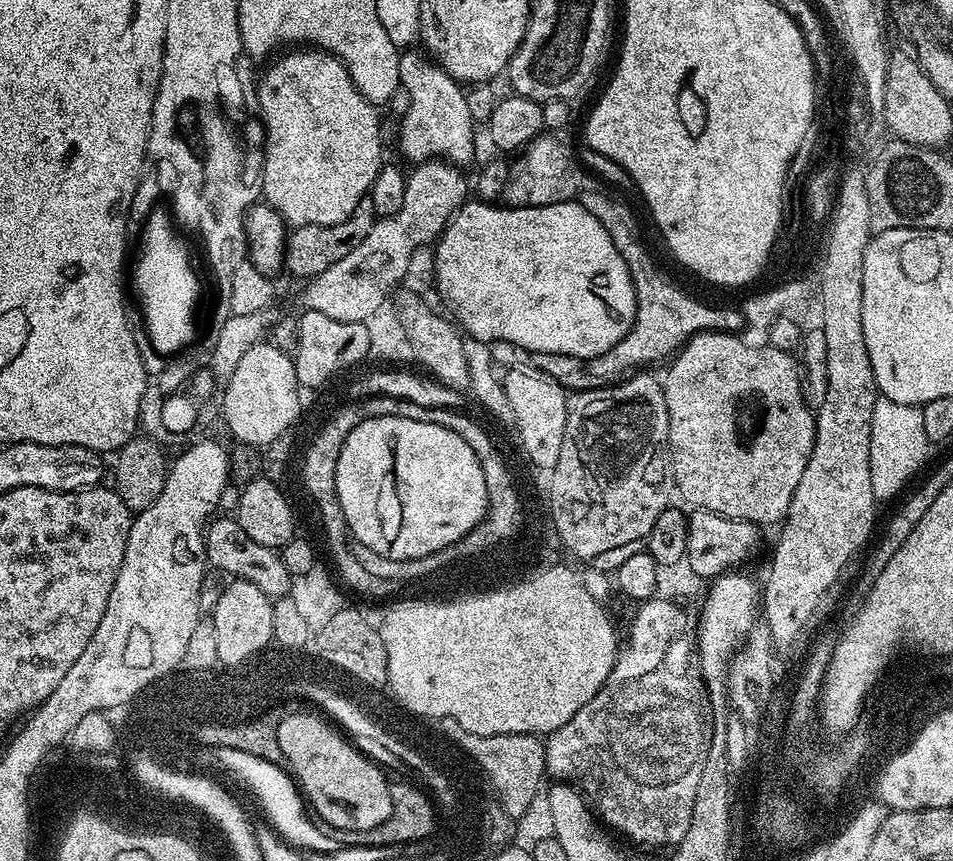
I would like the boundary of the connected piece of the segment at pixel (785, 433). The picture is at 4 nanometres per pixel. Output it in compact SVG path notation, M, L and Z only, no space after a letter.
M715 330L697 333L680 348L668 366L668 377L663 377L662 380L668 407L668 447L672 450L674 488L679 495L680 492L684 495L685 502L683 503L693 504L691 507L701 512L713 512L735 520L749 520L751 524L757 526L779 525L788 515L788 507L794 498L794 490L798 482L802 482L802 470L806 470L806 462L810 462L810 454L816 437L816 417L813 409L808 409L809 401L804 395L804 389L800 386L802 372L797 361L782 349L773 346L758 349L744 346L739 335Z

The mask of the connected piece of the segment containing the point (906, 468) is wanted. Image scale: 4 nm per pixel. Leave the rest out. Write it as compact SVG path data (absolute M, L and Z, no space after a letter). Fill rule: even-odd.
M877 397L871 415L870 482L877 501L890 499L925 464L930 441L923 425L923 409L917 405Z

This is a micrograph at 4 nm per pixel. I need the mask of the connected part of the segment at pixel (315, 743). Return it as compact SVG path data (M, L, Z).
M302 710L292 711L290 719L281 725L280 744L292 757L294 780L302 789L303 799L310 804L312 800L329 829L335 830L339 825L371 827L388 816L388 788L384 788L384 780L380 780L380 772L372 768L372 763L364 764L368 756L331 727L336 729L323 715L306 714Z

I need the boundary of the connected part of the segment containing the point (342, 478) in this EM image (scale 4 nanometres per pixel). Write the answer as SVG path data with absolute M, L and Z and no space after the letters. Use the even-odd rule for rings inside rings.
M383 416L382 418L370 418L358 426L354 426L354 430L350 430L350 434L338 454L336 493L338 494L338 502L342 506L342 514L348 523L351 539L390 559L420 559L450 547L464 535L475 530L488 512L486 478L482 478L482 466L478 462L474 450L470 450L470 446L466 446L466 442L462 442L462 438L458 438L458 434L454 434L454 430L446 430L442 426L434 426L430 422L422 422L414 418Z

